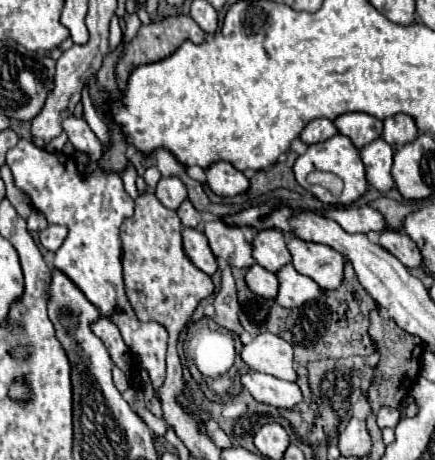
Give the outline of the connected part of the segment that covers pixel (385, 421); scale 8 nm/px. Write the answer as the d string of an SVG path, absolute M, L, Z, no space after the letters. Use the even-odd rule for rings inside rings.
M383 407L377 413L377 425L379 425L379 429L385 429L385 427L395 429L395 425L399 423L399 419L401 419L401 413L397 409L393 409L393 407Z

